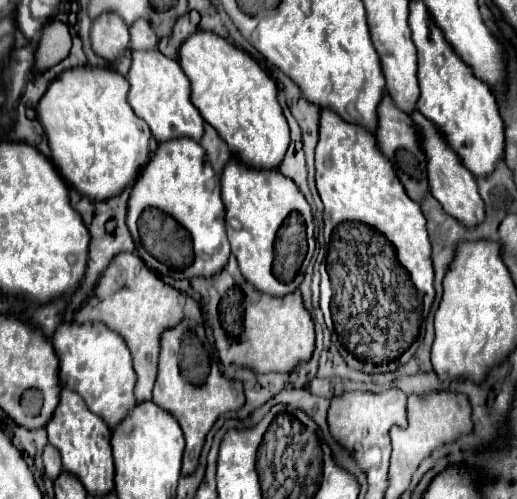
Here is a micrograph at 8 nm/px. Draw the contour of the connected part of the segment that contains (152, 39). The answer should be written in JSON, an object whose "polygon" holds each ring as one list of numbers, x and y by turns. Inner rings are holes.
{"polygon":[[136,21,136,25,130,27,132,33,132,47,134,51,152,51,158,47,158,35,148,25,148,21]]}

